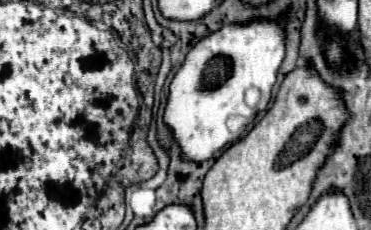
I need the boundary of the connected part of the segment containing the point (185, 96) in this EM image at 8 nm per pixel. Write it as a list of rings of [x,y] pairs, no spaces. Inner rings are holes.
[[[253,21],[247,25],[225,25],[219,31],[201,39],[185,57],[185,63],[175,73],[169,87],[169,101],[165,107],[163,121],[171,131],[173,141],[183,153],[183,161],[207,161],[215,157],[231,141],[237,141],[257,113],[267,109],[271,91],[285,57],[283,29],[273,21]]]

